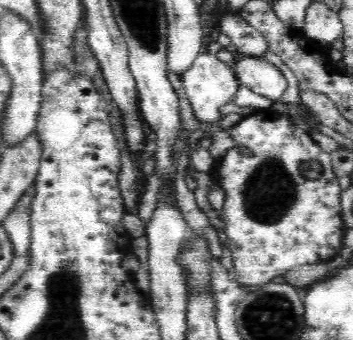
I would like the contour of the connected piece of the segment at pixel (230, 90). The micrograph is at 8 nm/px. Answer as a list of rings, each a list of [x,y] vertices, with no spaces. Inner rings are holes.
[[[210,51],[198,54],[192,66],[181,74],[181,81],[196,118],[201,122],[215,124],[222,119],[221,109],[234,102],[239,88],[233,67],[220,61]]]

